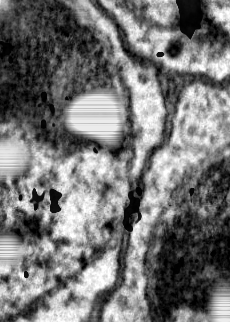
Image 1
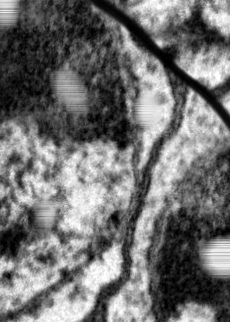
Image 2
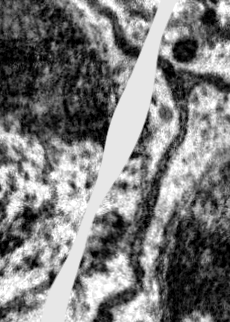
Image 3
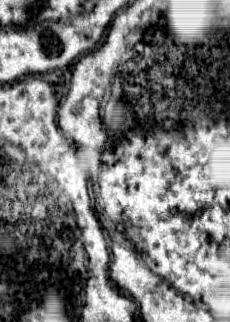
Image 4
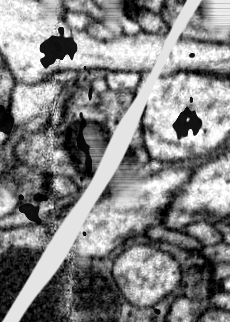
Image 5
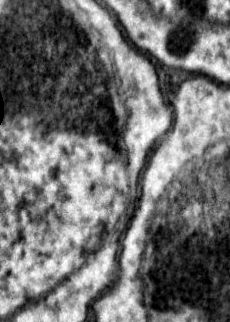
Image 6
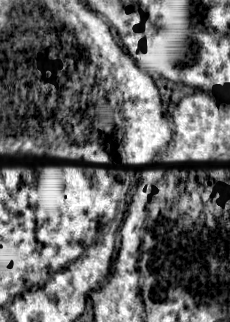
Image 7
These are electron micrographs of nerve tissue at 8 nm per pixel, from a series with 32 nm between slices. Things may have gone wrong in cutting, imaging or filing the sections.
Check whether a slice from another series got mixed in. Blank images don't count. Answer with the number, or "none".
5

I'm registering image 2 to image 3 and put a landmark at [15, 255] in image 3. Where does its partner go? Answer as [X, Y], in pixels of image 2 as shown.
[27, 254]

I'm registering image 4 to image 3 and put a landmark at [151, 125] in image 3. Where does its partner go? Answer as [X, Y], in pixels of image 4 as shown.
[94, 120]

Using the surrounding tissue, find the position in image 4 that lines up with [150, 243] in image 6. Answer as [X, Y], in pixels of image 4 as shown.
[79, 243]

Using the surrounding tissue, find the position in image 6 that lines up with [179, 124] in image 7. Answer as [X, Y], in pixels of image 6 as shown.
[178, 110]

